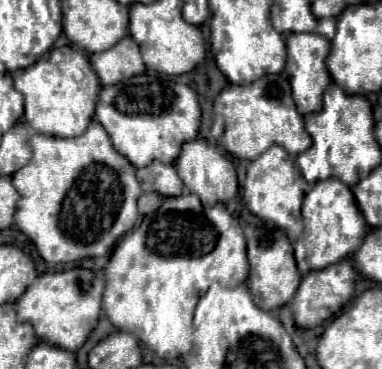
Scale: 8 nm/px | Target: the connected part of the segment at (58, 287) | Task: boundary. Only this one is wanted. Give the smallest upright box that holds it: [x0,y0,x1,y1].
[16,267,104,351]

